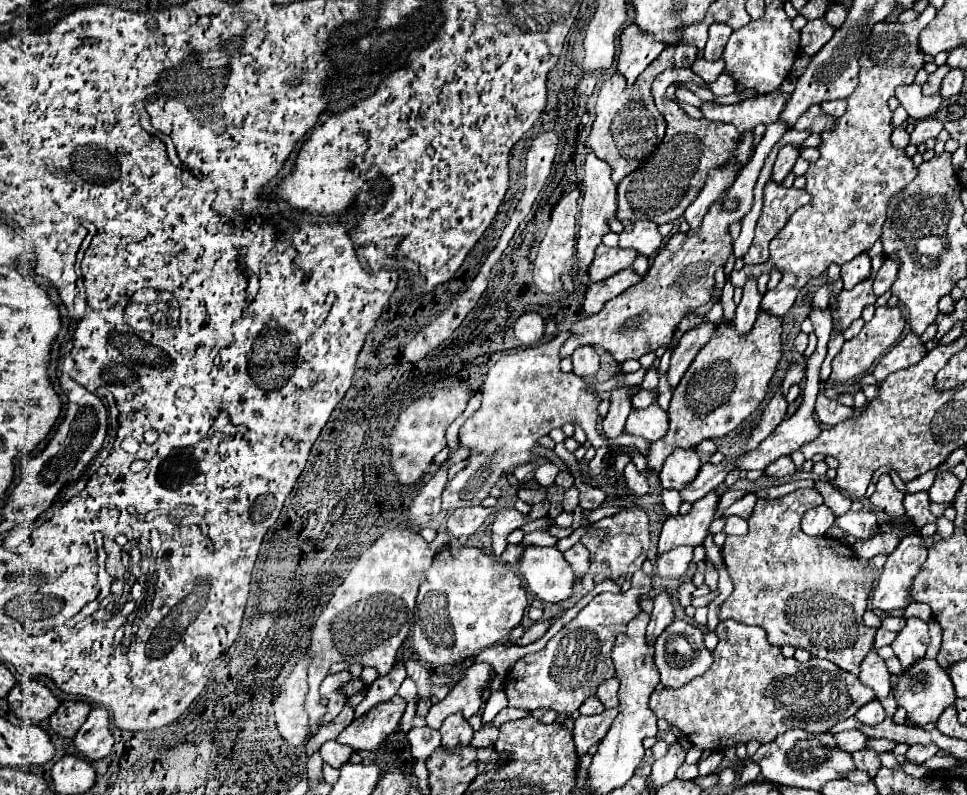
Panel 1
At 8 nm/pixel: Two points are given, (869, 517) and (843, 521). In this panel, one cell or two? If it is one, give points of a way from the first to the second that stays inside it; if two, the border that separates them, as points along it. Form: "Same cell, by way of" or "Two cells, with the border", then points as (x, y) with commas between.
Same cell, by way of (856, 518)

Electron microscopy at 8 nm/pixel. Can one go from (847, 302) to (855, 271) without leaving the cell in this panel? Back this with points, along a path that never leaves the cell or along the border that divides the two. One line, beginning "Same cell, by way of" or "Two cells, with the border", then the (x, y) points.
Two cells, with the border (844, 289), (852, 290), (852, 288), (854, 288), (854, 286), (856, 286), (858, 282), (865, 280), (869, 275), (871, 275)

